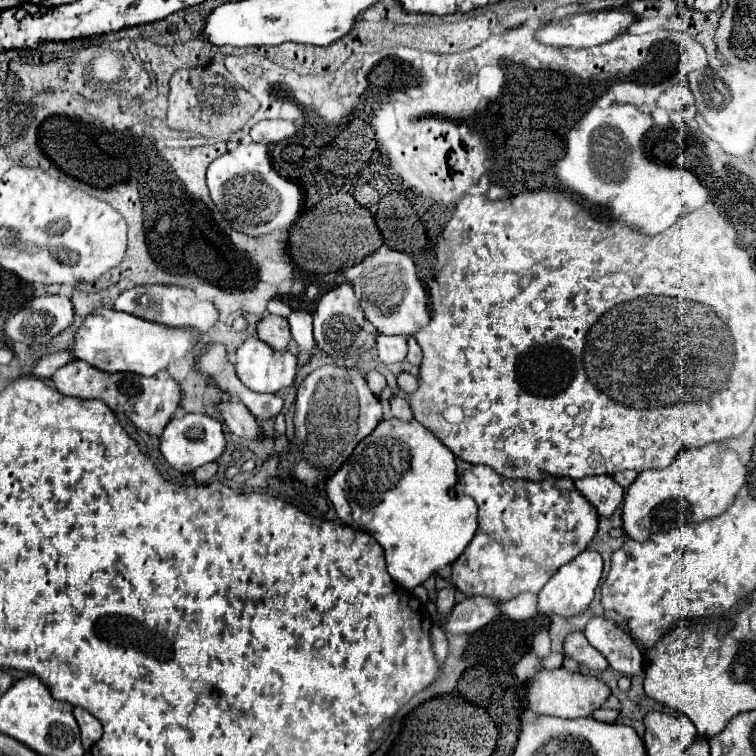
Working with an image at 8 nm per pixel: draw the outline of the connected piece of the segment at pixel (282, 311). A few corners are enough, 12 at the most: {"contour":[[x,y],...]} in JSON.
{"contour":[[273,298],[268,312],[287,318],[292,309],[282,299]]}

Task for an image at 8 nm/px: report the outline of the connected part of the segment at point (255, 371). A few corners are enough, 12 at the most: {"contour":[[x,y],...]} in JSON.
{"contour":[[259,338],[237,348],[235,370],[253,392],[295,380],[297,358]]}

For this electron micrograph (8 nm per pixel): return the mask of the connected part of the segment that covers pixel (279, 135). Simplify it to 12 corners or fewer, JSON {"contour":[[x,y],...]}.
{"contour":[[263,120],[249,132],[261,144],[281,142],[295,134],[287,120]]}

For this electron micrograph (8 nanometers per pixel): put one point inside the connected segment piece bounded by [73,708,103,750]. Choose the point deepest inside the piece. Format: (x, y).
(91, 730)

